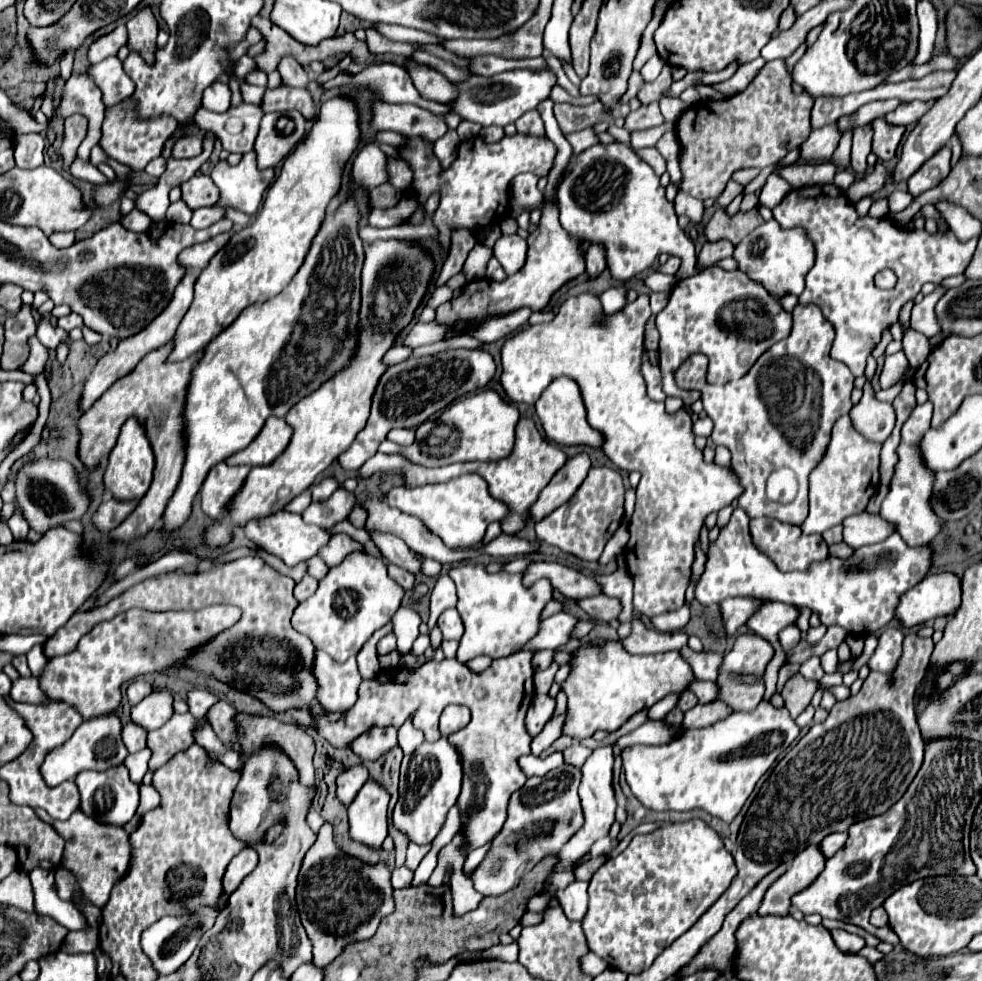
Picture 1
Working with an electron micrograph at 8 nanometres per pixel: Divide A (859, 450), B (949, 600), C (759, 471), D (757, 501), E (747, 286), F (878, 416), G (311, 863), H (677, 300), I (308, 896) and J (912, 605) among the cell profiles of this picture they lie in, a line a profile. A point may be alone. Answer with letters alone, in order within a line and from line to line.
A
B J
C D
E H
F
G I

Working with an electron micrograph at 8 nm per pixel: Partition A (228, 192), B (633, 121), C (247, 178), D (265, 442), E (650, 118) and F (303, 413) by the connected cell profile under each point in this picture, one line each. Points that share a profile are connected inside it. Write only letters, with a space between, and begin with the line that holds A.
A C
B E
D
F

